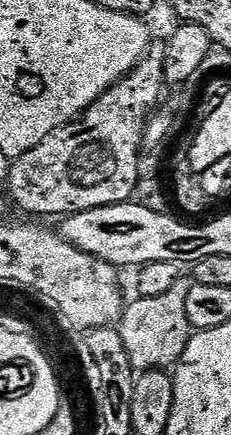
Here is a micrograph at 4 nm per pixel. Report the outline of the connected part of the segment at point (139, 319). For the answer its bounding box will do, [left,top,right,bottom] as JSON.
[116,280,192,371]

